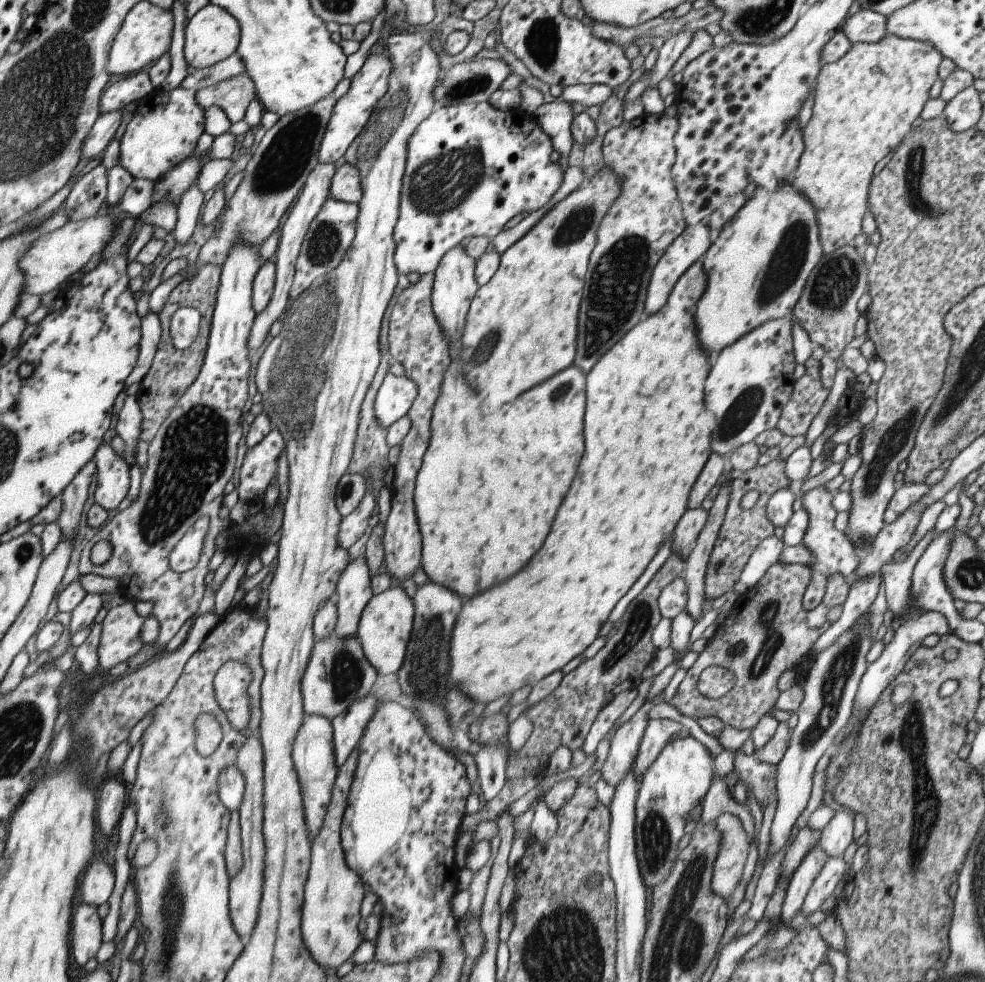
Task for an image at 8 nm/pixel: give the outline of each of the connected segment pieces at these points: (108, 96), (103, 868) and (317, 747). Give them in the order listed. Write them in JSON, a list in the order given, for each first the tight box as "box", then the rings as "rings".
[{"box":[99,70,152,113],"rings":[[[140,70],[122,80],[117,80],[109,88],[103,90],[103,94],[99,98],[99,111],[103,113],[121,110],[127,104],[141,100],[152,89],[147,70]]]},{"box":[79,862,114,906],"rings":[[[91,862],[79,882],[79,894],[85,904],[99,906],[107,902],[114,887],[114,871],[109,864]]]},{"box":[291,715,339,842],"rings":[[[318,715],[305,716],[292,744],[291,757],[300,786],[303,820],[305,820],[305,828],[307,828],[307,838],[309,838],[309,842],[313,842],[313,838],[317,836],[321,822],[325,818],[327,804],[331,798],[331,788],[333,788],[333,781],[339,768],[339,766],[335,766],[330,721]]]}]

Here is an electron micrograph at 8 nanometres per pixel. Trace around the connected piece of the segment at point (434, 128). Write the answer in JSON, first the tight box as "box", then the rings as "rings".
{"box":[392,101,564,275],"rings":[[[487,101],[475,102],[475,104],[459,103],[456,106],[435,105],[431,114],[425,120],[419,122],[419,126],[417,126],[415,132],[409,136],[407,141],[407,158],[405,158],[405,172],[403,172],[403,178],[401,179],[398,217],[392,234],[395,244],[393,264],[395,264],[398,274],[406,275],[409,272],[415,272],[415,274],[423,275],[433,273],[441,260],[441,256],[449,248],[453,248],[455,244],[460,244],[459,241],[463,240],[463,238],[485,236],[490,240],[503,230],[503,226],[509,218],[517,216],[517,214],[527,215],[537,210],[537,208],[545,206],[545,202],[549,202],[549,198],[559,188],[564,172],[564,170],[559,168],[559,164],[551,162],[551,152],[553,152],[553,147],[549,137],[541,132],[541,128],[539,128],[532,115],[528,115],[520,108],[508,110],[507,112],[500,111],[489,106]]]}

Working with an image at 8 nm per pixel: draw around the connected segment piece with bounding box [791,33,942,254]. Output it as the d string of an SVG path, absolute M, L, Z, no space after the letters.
M886 33L883 38L879 38L877 42L857 42L851 45L851 48L835 60L835 62L825 63L819 69L815 78L815 92L813 92L813 107L811 108L811 117L802 128L801 135L803 140L803 150L801 151L797 168L791 180L793 190L797 190L799 194L805 194L805 198L809 198L809 204L815 210L815 218L817 218L817 230L819 242L821 242L821 250L823 254L832 253L836 248L852 244L853 238L861 231L861 219L864 212L868 208L866 206L867 193L869 190L869 182L873 174L875 163L881 158L887 156L902 140L905 134L912 128L911 123L917 116L920 116L923 110L923 104L929 100L929 88L937 79L937 66L941 64L942 56L933 48L933 44L927 42L919 42L911 38L899 38L894 34Z

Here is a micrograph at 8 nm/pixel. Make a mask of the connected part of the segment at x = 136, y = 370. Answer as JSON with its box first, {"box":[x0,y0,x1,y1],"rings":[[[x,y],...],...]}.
{"box":[125,310,161,388],"rings":[[[148,310],[146,315],[140,318],[140,340],[137,360],[135,366],[133,366],[131,372],[129,372],[129,376],[125,378],[125,388],[131,386],[131,384],[137,384],[137,382],[140,383],[147,370],[149,370],[160,334],[161,327],[158,316],[151,314],[151,310]]]}

